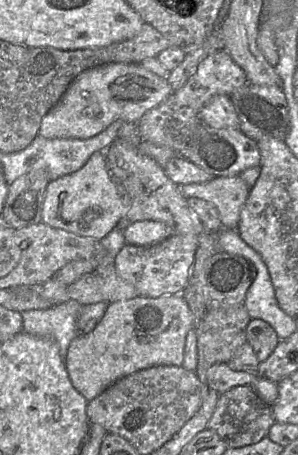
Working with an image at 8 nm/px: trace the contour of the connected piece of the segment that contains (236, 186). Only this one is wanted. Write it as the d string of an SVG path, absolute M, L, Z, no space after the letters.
M240 175L214 176L205 183L180 185L184 197L200 198L213 204L219 212L223 228L227 230L237 230L240 212L249 190Z

